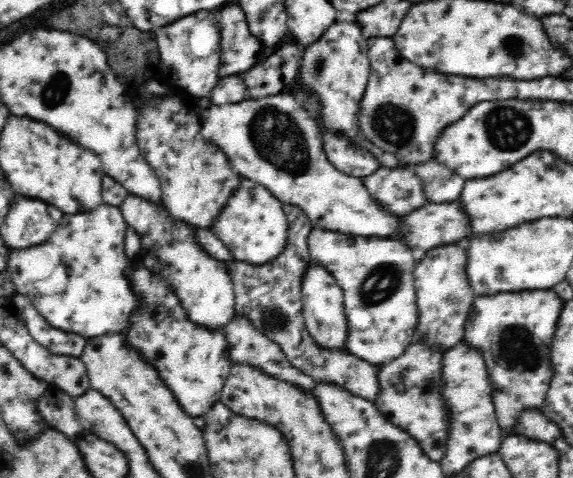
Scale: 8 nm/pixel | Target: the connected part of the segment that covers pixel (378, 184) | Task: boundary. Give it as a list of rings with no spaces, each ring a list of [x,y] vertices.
[[[412,166],[379,167],[377,172],[363,178],[374,200],[388,213],[398,215],[411,212],[429,204],[423,181]]]

